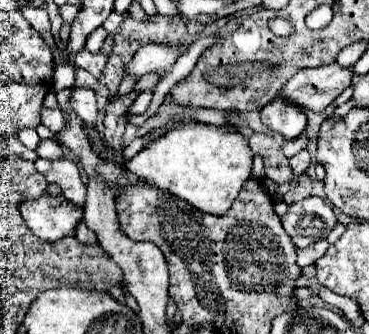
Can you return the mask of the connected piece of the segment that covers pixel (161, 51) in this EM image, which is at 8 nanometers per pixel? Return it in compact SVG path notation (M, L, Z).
M147 44L139 48L135 58L129 62L125 74L133 74L141 78L147 72L157 72L159 76L165 76L165 72L171 70L171 66L177 62L177 58L185 54L183 46L163 46L163 44Z

